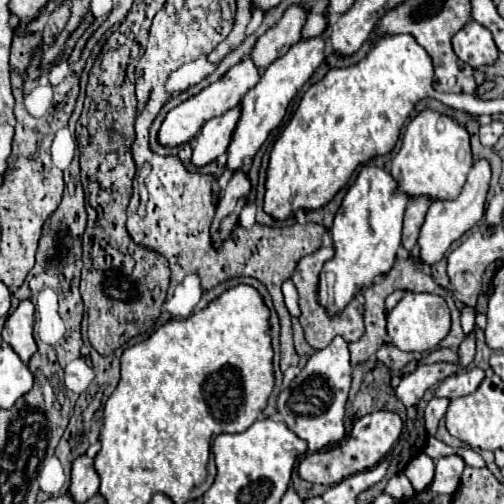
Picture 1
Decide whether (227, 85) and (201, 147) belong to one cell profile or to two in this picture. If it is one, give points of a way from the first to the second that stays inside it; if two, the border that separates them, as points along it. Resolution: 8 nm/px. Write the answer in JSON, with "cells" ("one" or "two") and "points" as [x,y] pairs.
{"cells":"two","points":[[190,144],[198,136],[202,126],[208,120],[222,116],[228,110],[232,110],[232,108],[240,105]]}

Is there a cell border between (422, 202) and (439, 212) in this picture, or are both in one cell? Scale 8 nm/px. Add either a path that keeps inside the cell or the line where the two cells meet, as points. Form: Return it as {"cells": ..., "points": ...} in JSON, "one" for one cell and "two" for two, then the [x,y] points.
{"cells":"two","points":[[415,250],[417,245],[417,239],[419,236],[419,231],[422,227],[422,224],[424,223],[431,201]]}

